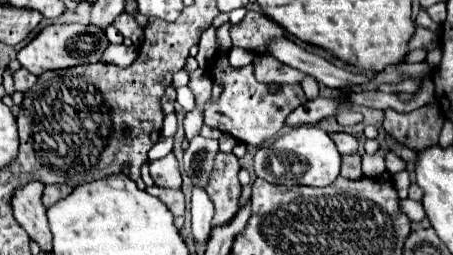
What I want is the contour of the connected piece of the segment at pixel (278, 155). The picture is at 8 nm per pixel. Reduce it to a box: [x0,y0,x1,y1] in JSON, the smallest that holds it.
[254,125,340,187]

